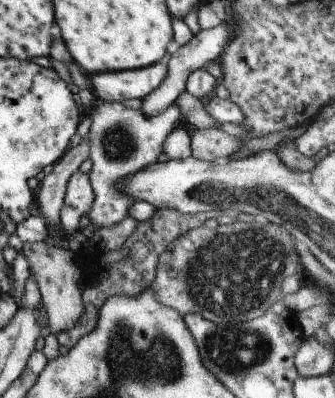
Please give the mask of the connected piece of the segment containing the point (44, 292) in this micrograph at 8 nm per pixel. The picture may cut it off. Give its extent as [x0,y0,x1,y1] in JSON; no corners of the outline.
[21,242,84,336]

